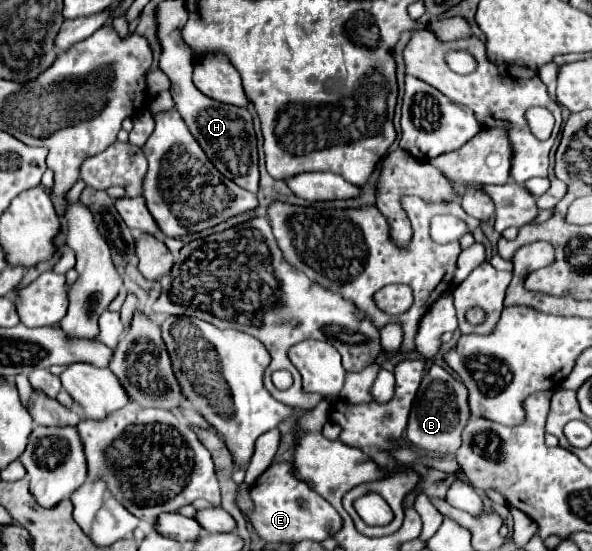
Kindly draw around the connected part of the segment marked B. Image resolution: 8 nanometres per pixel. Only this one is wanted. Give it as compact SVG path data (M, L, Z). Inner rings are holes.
M434 363L424 375L418 395L414 399L406 427L406 439L420 451L432 455L454 455L456 449L462 445L462 431L468 419L470 419L468 389L464 387L462 381L458 381L456 377L452 377L448 371Z

